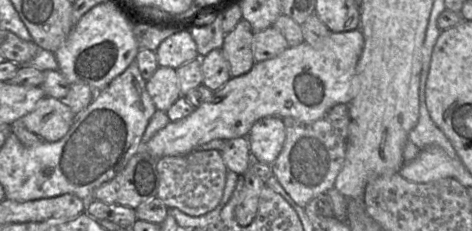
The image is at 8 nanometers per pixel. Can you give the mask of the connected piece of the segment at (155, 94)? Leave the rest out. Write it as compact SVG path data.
M159 66L146 81L146 89L157 110L166 112L181 96L176 69Z

